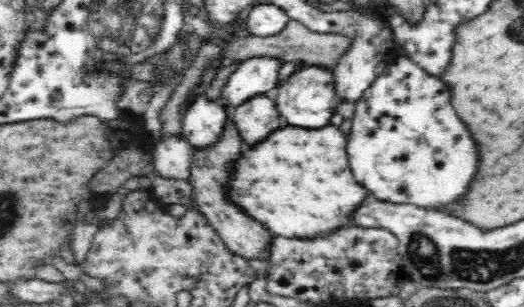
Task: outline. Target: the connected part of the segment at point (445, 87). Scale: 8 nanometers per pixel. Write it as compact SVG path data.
M398 56L397 60L388 66L387 70L372 84L359 101L356 102L357 112L353 118L353 130L349 134L349 160L351 160L351 168L355 178L361 182L361 186L369 188L371 194L381 201L394 202L397 204L410 204L421 208L435 210L443 213L449 213L457 206L463 205L470 196L472 183L480 170L482 153L477 139L471 134L469 125L464 119L457 114L457 111L452 103L451 89L449 83L445 82L441 77L429 74L424 68L421 68L416 62L413 62L407 56Z

